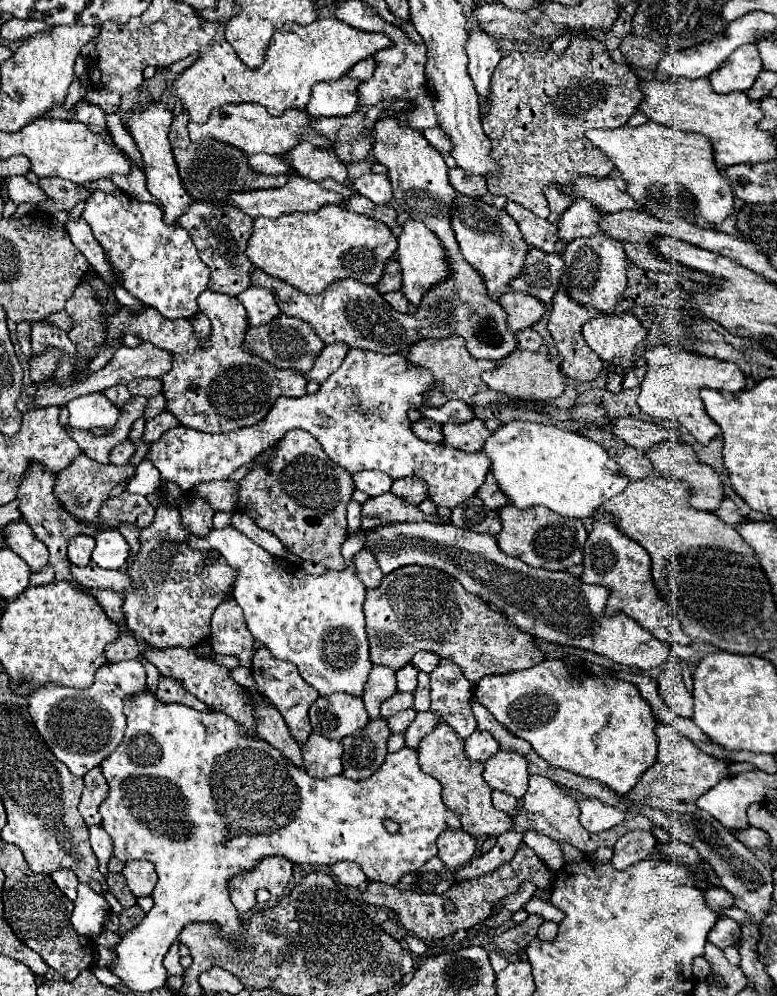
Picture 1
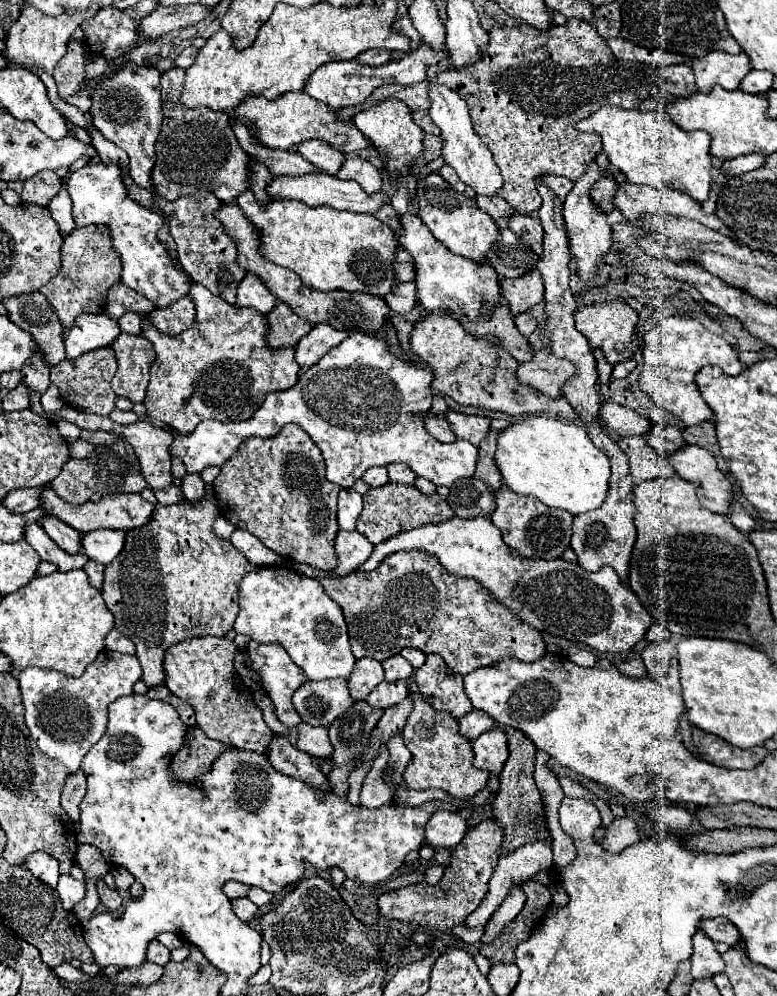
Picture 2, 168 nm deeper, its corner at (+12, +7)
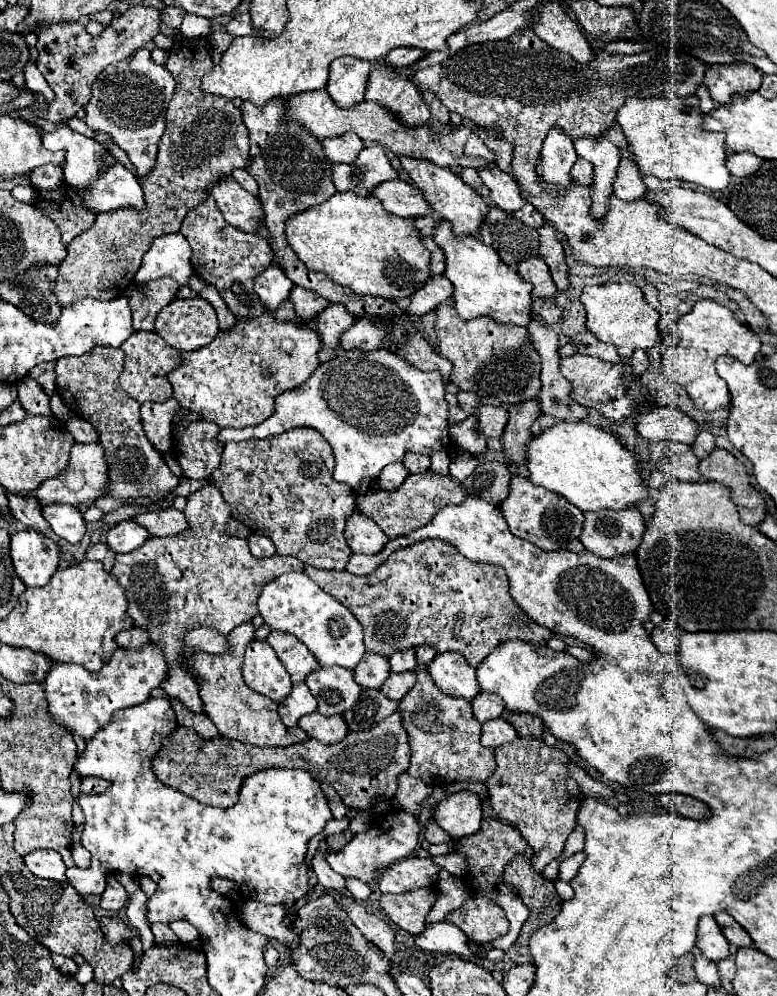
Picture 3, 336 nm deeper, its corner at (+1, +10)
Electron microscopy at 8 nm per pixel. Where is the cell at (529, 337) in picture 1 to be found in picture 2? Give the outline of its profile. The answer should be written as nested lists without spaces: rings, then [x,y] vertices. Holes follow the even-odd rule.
[[[523,312],[523,314],[515,316],[515,326],[517,326],[517,330],[521,330],[523,336],[529,336],[537,328],[537,322],[529,312]]]

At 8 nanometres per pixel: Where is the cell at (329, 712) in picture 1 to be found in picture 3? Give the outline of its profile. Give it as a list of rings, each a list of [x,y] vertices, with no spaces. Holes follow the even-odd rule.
[[[320,667],[306,677],[306,685],[318,701],[318,713],[342,715],[360,697],[362,687],[354,681],[350,669],[344,667]]]

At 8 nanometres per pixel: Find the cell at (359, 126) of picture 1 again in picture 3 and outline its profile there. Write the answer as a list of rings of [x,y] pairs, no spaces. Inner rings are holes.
[[[534,31],[512,35],[500,43],[476,43],[450,55],[446,61],[420,69],[414,83],[420,91],[432,91],[450,109],[482,127],[496,127],[514,145],[514,175],[520,189],[540,195],[536,165],[540,147],[552,127],[564,127],[572,139],[580,135],[602,135],[614,125],[616,113],[628,97],[648,99],[670,91],[690,97],[704,81],[708,65],[700,59],[668,49],[648,49],[636,55],[604,55],[596,49],[596,59],[584,67],[572,63],[568,55],[548,47]]]

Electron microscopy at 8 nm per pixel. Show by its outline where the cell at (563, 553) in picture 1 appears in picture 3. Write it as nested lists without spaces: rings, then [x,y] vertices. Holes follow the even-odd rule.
[[[514,475],[510,481],[510,495],[500,505],[504,511],[504,517],[510,525],[510,531],[530,541],[532,545],[544,549],[544,551],[560,551],[568,541],[580,537],[584,515],[578,507],[572,507],[562,495],[556,495],[554,491],[548,491],[540,485],[534,485],[530,479]]]

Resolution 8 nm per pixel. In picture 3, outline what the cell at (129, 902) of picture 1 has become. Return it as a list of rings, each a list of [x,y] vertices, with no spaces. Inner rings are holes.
[[[108,875],[106,879],[106,889],[100,895],[100,907],[104,911],[112,911],[118,913],[124,905],[128,903],[128,895],[124,891],[124,887],[120,885],[120,881],[114,875]]]

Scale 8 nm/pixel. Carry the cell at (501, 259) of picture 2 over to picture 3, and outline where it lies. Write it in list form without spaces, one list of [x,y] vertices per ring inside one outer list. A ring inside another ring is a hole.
[[[496,205],[488,207],[478,235],[480,241],[494,247],[502,261],[512,269],[516,269],[520,261],[538,255],[538,231],[524,227],[524,223]]]

